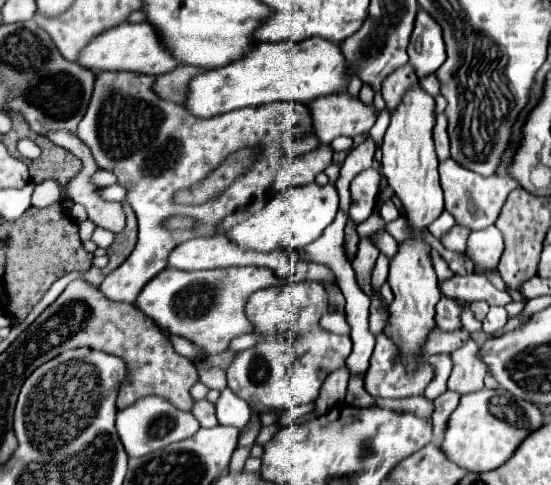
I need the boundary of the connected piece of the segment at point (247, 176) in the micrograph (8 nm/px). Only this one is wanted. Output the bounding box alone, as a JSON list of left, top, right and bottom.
[77,73,313,303]

